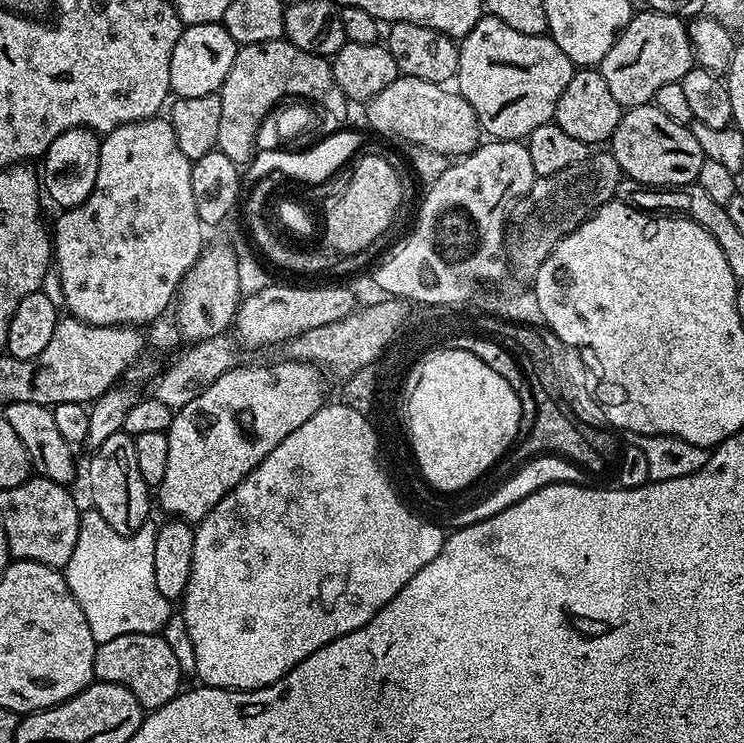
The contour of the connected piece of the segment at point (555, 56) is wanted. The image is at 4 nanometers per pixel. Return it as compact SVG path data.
M481 15L480 21L459 41L460 57L458 70L454 80L460 95L470 102L476 120L481 129L494 140L524 140L538 126L549 123L555 117L558 98L562 98L562 90L566 90L566 82L570 82L574 66L562 50L545 34L522 34L522 30L513 30L496 16Z

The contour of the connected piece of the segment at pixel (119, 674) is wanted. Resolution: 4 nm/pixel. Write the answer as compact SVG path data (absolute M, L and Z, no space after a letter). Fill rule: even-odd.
M157 633L122 634L108 642L97 644L93 677L106 684L121 684L138 698L141 708L151 710L166 706L182 691L182 673L178 661L163 635Z

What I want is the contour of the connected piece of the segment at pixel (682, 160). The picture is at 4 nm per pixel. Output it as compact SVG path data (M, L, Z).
M652 102L629 108L621 115L610 141L610 151L627 179L657 190L691 185L704 161L704 151L691 127L674 122L674 118L662 114Z

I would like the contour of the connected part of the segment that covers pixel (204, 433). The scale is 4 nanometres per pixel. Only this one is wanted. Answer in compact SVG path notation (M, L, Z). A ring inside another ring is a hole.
M278 359L277 364L248 364L231 368L218 382L210 382L186 406L175 409L168 427L170 455L166 461L166 478L158 485L160 508L169 517L198 522L222 502L222 498L238 482L242 482L258 465L302 422L310 422L319 408L326 403L324 384L320 381L321 369L304 360Z

